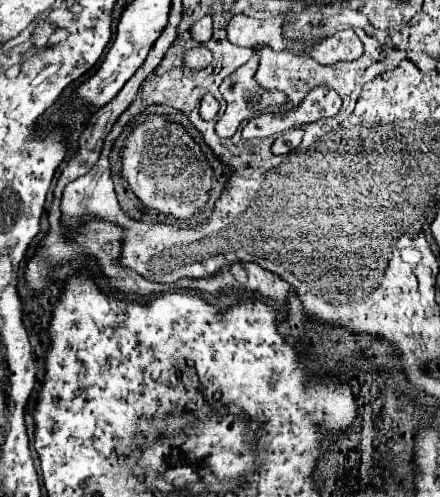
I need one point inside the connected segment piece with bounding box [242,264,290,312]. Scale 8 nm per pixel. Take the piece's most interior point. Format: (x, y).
(265, 284)

